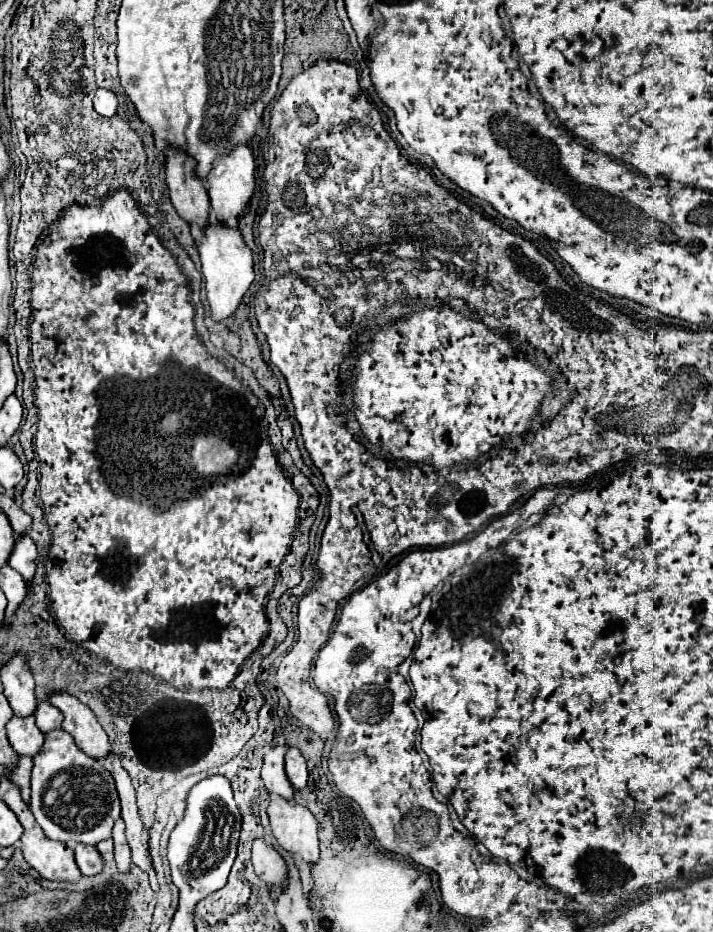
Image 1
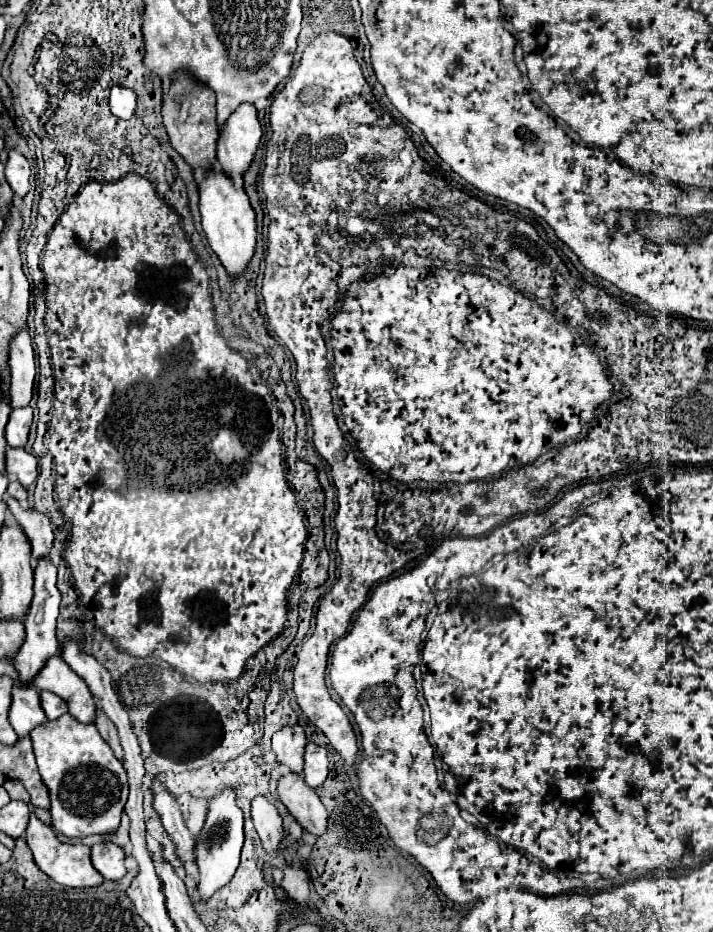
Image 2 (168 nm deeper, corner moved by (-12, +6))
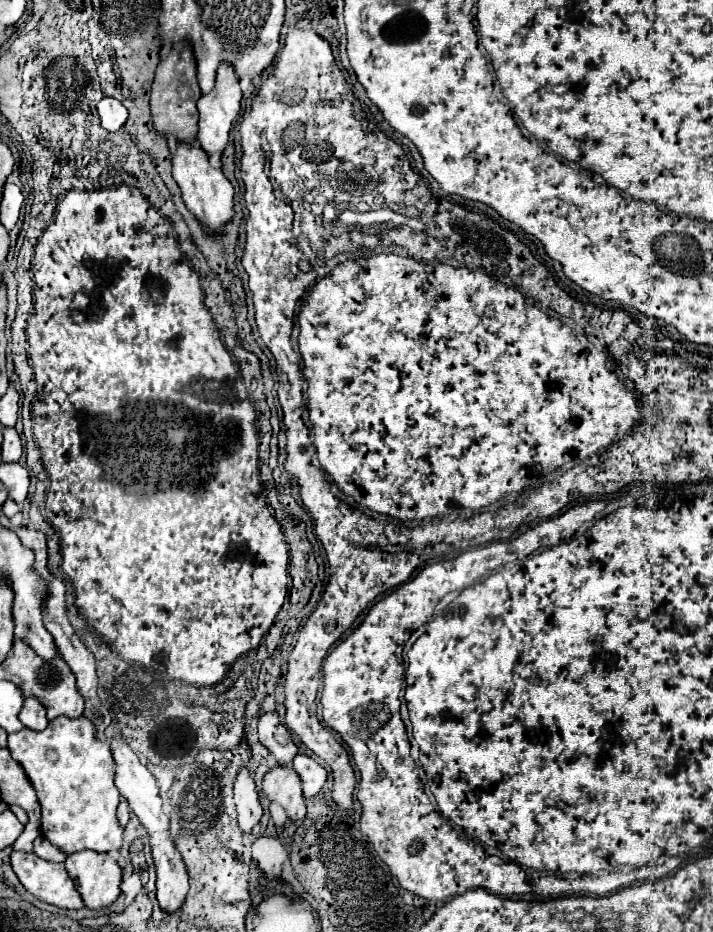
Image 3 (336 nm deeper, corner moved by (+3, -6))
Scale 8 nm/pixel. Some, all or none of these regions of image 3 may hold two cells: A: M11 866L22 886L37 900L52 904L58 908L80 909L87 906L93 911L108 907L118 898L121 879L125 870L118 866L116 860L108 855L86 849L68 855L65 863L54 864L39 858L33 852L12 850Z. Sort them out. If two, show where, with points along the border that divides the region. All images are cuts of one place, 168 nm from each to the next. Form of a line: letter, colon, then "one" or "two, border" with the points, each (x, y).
A: two, border (65, 863), (64, 867), (67, 874), (85, 905)

